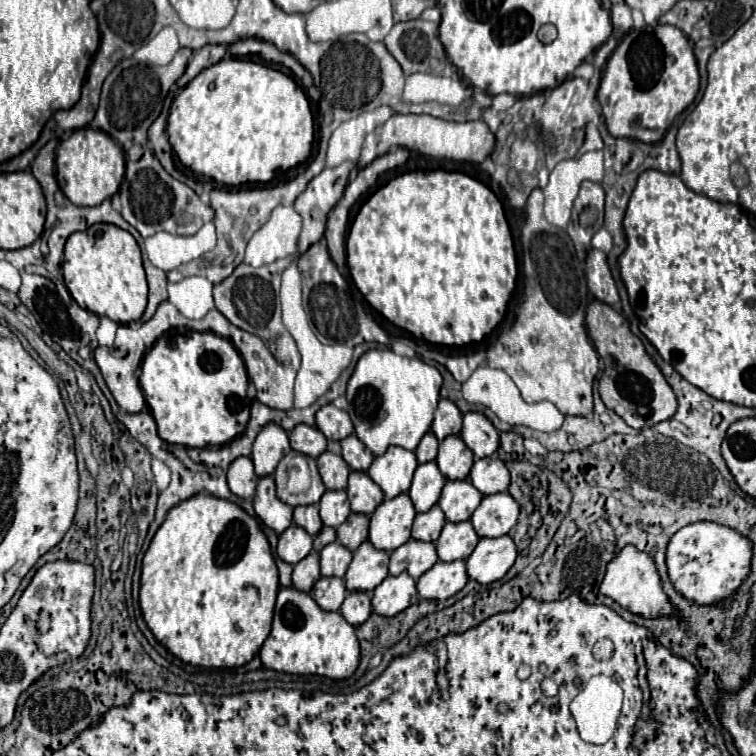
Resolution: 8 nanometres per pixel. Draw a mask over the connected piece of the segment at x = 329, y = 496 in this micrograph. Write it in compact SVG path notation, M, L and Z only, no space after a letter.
M325 491L319 501L319 513L321 513L323 525L337 529L351 513L349 503L347 503L347 493L345 491Z

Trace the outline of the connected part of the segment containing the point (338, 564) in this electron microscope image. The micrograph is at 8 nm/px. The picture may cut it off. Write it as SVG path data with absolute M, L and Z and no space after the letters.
M339 541L329 543L321 551L321 575L345 577L351 557L353 557L353 553L345 545L341 545Z

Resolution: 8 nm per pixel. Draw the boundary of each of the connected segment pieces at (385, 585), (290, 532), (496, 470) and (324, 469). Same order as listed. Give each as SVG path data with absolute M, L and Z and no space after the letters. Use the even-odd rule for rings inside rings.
M403 571L401 575L393 577L387 575L375 589L373 589L373 609L379 615L393 617L413 605L417 601L417 587L415 579Z
M289 525L281 535L279 535L279 545L277 545L277 555L295 565L299 563L303 557L307 557L313 549L313 537L303 531L303 527L299 525Z
M495 455L475 459L469 479L483 495L505 493L509 489L509 471L507 471L505 463Z
M325 451L317 457L317 469L321 473L321 479L327 489L345 489L349 467L343 461L341 455L335 455L331 451Z

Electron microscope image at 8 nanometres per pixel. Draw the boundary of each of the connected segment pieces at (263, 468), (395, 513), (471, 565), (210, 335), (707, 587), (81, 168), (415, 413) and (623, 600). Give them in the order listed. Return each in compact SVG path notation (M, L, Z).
M267 423L259 431L253 453L251 453L257 477L271 475L275 471L277 463L283 459L285 449L291 449L287 431L283 427L279 427L277 423Z
M407 493L393 499L383 499L383 503L371 513L369 541L387 553L411 539L411 523L415 519L415 507Z
M509 535L495 537L495 539L481 537L475 551L467 557L467 573L471 579L479 581L481 585L489 585L489 583L501 579L509 571L509 567L515 563L515 557L517 557L517 549L515 549L515 543Z
M187 331L187 333L163 333L141 361L139 385L143 389L147 409L151 411L157 433L167 443L185 447L221 447L245 431L249 419L251 401L247 397L247 371L241 355L229 339L219 337L213 331Z
M695 521L681 527L667 545L667 573L677 593L685 599L717 607L721 603L729 603L735 591L751 573L751 557L753 543L739 531L719 525L713 521Z
M91 127L75 129L69 139L61 141L57 147L57 177L63 181L63 193L67 199L81 207L93 207L117 193L119 183L125 175L125 153L105 131L95 131Z
M391 349L365 351L349 377L345 395L357 437L373 451L373 455L383 455L389 445L413 451L421 437L431 429L439 389L441 373L419 357L399 357Z
M627 545L621 549L621 553L607 565L607 575L601 583L603 595L615 599L621 607L639 613L643 617L659 617L659 615L671 615L675 613L675 605L667 599L663 593L659 573L655 569L653 559L647 553L639 553L633 545Z

